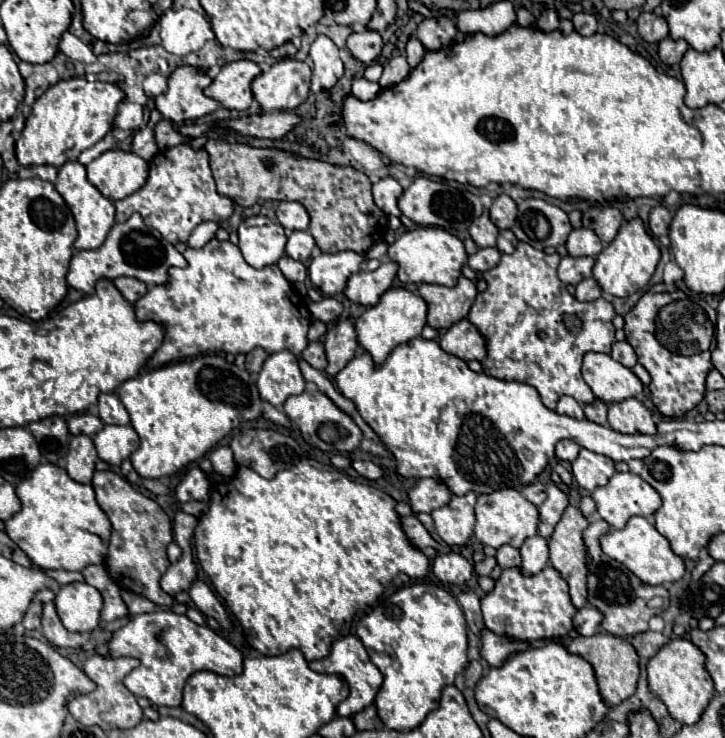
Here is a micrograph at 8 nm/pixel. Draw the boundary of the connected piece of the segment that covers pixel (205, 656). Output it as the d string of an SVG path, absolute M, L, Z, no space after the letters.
M160 610L150 614L128 614L128 622L118 628L110 642L108 654L132 656L140 660L140 666L126 676L126 688L138 698L148 698L156 706L180 706L186 680L200 670L208 670L220 676L242 674L242 654L222 636L206 626L198 626L186 616L172 610Z

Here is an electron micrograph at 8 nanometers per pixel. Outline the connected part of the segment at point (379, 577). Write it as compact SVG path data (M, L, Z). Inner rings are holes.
M310 458L300 460L296 466L292 466L288 470L280 470L272 480L262 478L260 474L256 474L254 470L250 470L246 466L238 466L234 476L230 476L222 482L212 482L210 506L198 520L198 526L194 530L194 546L196 546L196 556L198 556L202 570L208 574L212 586L216 588L218 596L224 600L228 610L240 620L250 646L256 648L264 656L278 656L278 654L288 652L290 648L298 648L298 650L302 650L302 654L308 662L326 658L330 654L332 642L342 638L348 632L348 628L358 612L376 604L378 596L384 592L384 588L390 584L390 580L394 576L404 572L410 578L424 578L430 568L430 560L422 554L422 550L414 548L408 542L408 538L400 526L400 516L396 512L396 500L392 496L388 496L386 492L382 492L370 484L354 482L340 470L320 464L316 460L310 460Z

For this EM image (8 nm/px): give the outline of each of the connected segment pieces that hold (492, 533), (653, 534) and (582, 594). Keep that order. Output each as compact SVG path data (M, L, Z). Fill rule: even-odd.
M504 488L504 490L496 490L488 496L478 496L474 534L476 534L478 542L482 542L484 546L500 548L500 546L508 544L508 546L520 548L526 538L536 536L536 526L538 526L538 510L518 490Z
M632 516L622 530L612 528L608 534L600 536L600 548L646 584L670 584L684 576L684 560L670 550L668 540L644 516Z
M568 506L562 520L556 524L556 530L548 538L550 566L566 580L570 588L570 600L574 608L586 604L586 550L582 542L582 532L588 526L588 520L580 514L578 508Z

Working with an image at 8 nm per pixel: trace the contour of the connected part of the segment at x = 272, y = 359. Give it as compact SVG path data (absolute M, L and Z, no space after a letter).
M282 350L270 354L258 374L260 398L272 406L280 406L286 398L304 392L304 378L298 368L298 360L292 352Z

